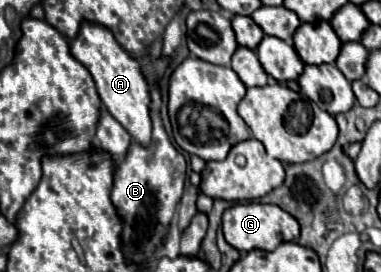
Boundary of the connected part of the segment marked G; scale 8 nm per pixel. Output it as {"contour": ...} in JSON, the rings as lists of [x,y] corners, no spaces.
{"contour":[[[247,202],[247,204],[235,204],[225,210],[223,214],[223,234],[225,240],[237,248],[239,252],[249,252],[251,248],[259,250],[275,250],[281,242],[291,242],[299,236],[299,224],[297,220],[281,210],[275,204],[259,204],[259,202]]]}

